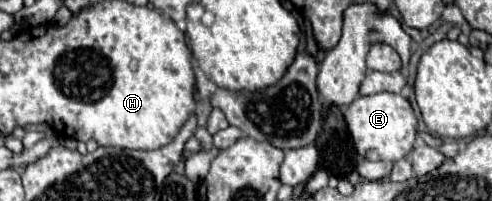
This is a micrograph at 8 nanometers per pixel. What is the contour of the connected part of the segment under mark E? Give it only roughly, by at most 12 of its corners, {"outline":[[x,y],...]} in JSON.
{"outline":[[395,93],[357,97],[343,109],[363,159],[399,161],[417,119]]}

